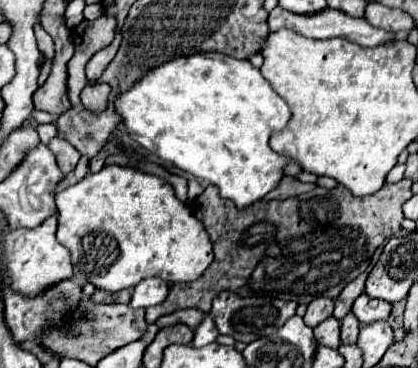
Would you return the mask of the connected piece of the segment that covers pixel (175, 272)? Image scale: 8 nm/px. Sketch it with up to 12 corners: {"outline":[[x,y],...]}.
{"outline":[[108,164],[56,194],[74,274],[118,292],[196,280],[204,226]]}

